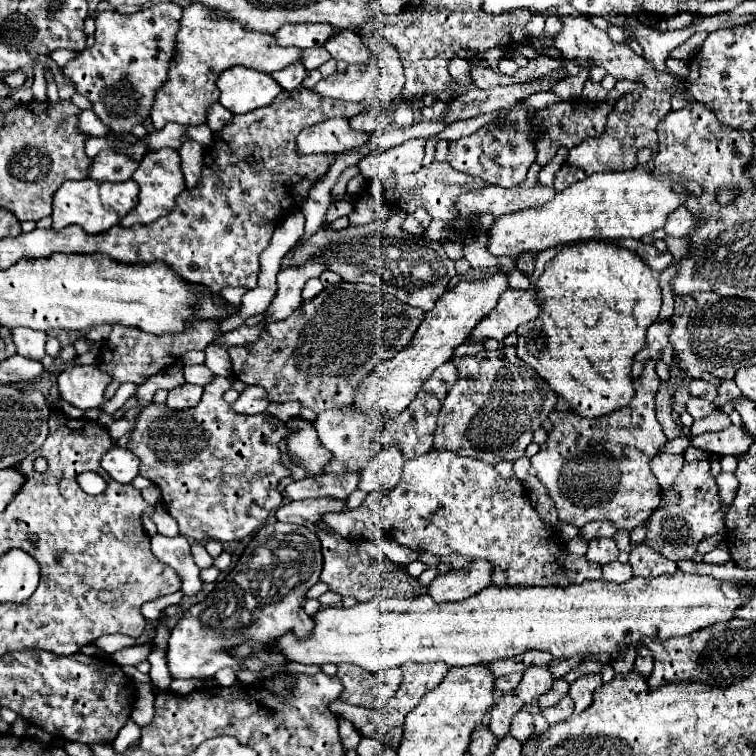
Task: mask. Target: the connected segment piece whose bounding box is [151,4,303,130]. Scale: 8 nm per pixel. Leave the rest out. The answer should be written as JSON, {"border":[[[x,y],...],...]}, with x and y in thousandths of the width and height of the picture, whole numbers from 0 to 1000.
{"border":[[[253,5],[242,13],[239,21],[231,82],[224,93],[224,106],[208,122],[208,132],[200,143],[202,167],[213,172],[224,161],[255,164],[255,167],[274,164],[274,146],[276,140],[288,135],[291,126],[286,106],[292,93],[319,86],[358,98],[398,79],[401,79],[401,66],[372,63],[366,61],[364,48],[358,45],[324,40],[319,29],[311,29],[311,24],[303,24],[300,19],[276,13],[274,8],[266,5]]]}

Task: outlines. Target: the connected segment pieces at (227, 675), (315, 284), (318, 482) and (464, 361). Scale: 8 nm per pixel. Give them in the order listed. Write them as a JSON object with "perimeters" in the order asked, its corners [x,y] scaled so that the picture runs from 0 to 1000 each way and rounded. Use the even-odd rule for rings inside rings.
{"perimeters":[[[[294,884],[287,889],[287,894],[282,894],[279,899],[282,899],[282,902],[287,902],[290,907],[308,907],[312,902],[311,888],[307,884]]],[[[411,368],[411,370],[403,376],[403,381],[401,381],[401,397],[417,394],[417,389],[419,389],[419,386],[425,386],[425,384],[427,384],[425,370],[422,370],[422,368]]],[[[427,627],[419,632],[401,632],[396,638],[385,638],[377,651],[385,661],[403,659],[440,659],[456,661],[464,651],[472,648],[475,627]]],[[[679,458],[639,463],[628,471],[599,471],[597,479],[604,484],[607,500],[586,529],[573,593],[591,593],[647,614],[692,603],[705,571],[734,540],[734,519],[702,484],[684,474]]]]}

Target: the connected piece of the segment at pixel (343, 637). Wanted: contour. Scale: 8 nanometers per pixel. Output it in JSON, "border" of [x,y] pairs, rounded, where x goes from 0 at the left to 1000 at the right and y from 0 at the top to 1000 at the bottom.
{"border":[[[877,759],[877,762],[869,762],[869,765],[835,765],[824,772],[816,772],[816,770],[800,770],[800,767],[774,767],[771,772],[755,772],[755,775],[710,775],[710,778],[657,778],[657,775],[647,775],[631,786],[626,786],[623,791],[618,794],[610,794],[610,796],[583,796],[578,799],[570,788],[565,786],[557,786],[557,788],[546,788],[546,791],[493,791],[493,794],[485,794],[485,796],[472,796],[470,802],[464,804],[446,804],[446,802],[435,802],[435,804],[425,804],[419,807],[419,812],[414,812],[414,833],[409,836],[406,844],[393,844],[388,839],[388,833],[382,833],[382,839],[374,839],[366,849],[361,849],[361,854],[345,854],[343,849],[321,849],[319,854],[311,854],[306,857],[306,868],[313,870],[313,873],[327,873],[327,870],[340,870],[345,862],[356,860],[356,862],[366,862],[372,865],[377,873],[382,876],[396,876],[396,878],[417,878],[417,881],[425,881],[425,878],[470,878],[485,889],[504,889],[504,886],[515,886],[515,884],[522,884],[522,881],[530,881],[536,876],[589,876],[594,881],[623,881],[623,878],[639,878],[639,876],[649,876],[649,873],[660,873],[660,870],[676,870],[676,868],[684,868],[684,865],[692,865],[694,860],[718,860],[718,862],[726,862],[731,865],[734,870],[753,870],[753,868],[761,868],[761,865],[792,865],[792,862],[800,862],[800,865],[813,865],[819,862],[827,852],[835,854],[835,852],[845,852],[851,841],[864,841],[864,844],[888,844],[888,841],[906,841],[906,839],[914,839],[919,833],[927,833],[933,828],[940,828],[946,823],[959,823],[959,820],[967,820],[970,817],[970,810],[972,804],[983,802],[985,791],[978,786],[978,775],[985,772],[985,770],[964,770],[964,767],[946,767],[940,762],[917,762],[917,759]]]}

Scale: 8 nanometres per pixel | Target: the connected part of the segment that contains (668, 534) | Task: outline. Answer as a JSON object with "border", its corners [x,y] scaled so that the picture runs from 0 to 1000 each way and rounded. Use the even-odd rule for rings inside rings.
{"border":[[[935,611],[903,616],[890,646],[893,648],[880,653],[874,669],[858,685],[853,717],[864,722],[869,730],[874,730],[877,735],[882,735],[885,741],[903,741],[919,733],[925,714],[959,701],[959,690],[956,690],[959,672],[951,664],[948,640],[946,632],[938,627]]]}

